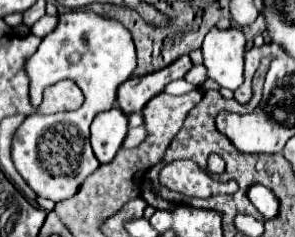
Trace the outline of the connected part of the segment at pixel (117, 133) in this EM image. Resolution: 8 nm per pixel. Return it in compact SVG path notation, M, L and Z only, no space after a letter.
M113 107L105 113L99 113L91 123L91 147L95 151L95 157L101 163L109 163L117 151L121 149L125 137L127 137L127 123L129 117L119 109Z

